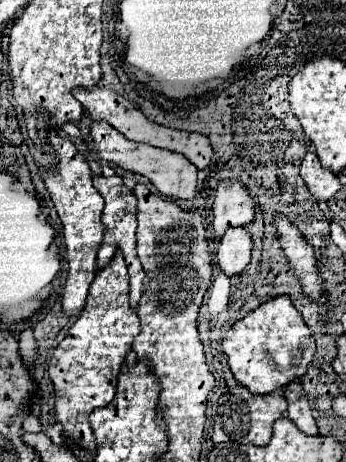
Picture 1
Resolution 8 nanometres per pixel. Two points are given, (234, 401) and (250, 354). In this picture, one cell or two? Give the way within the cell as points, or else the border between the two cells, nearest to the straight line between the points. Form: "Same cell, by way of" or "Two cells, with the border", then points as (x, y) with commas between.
Two cells, with the border (240, 385), (247, 388), (247, 390), (249, 390), (251, 394), (256, 395), (267, 395), (276, 392), (281, 392)

